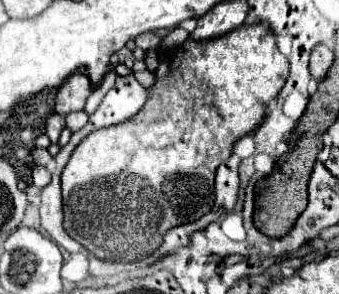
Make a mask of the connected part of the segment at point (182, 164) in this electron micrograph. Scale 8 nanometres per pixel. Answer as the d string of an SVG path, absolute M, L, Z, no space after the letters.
M244 24L218 40L208 40L208 42L186 40L180 46L180 50L176 50L168 60L162 62L162 66L158 66L156 82L148 90L148 102L144 104L140 114L136 114L136 118L132 118L120 126L110 126L110 128L92 132L72 152L72 158L62 172L62 200L64 200L64 228L66 228L66 232L76 242L80 242L88 252L92 252L96 258L106 260L106 262L136 262L136 260L150 256L156 248L160 248L162 238L170 228L194 222L212 210L212 206L214 206L214 188L212 186L214 186L216 168L230 158L234 142L238 138L242 138L258 128L258 124L266 116L266 106L278 96L286 78L288 78L288 60L278 50L274 34L260 24L250 24L250 26Z

